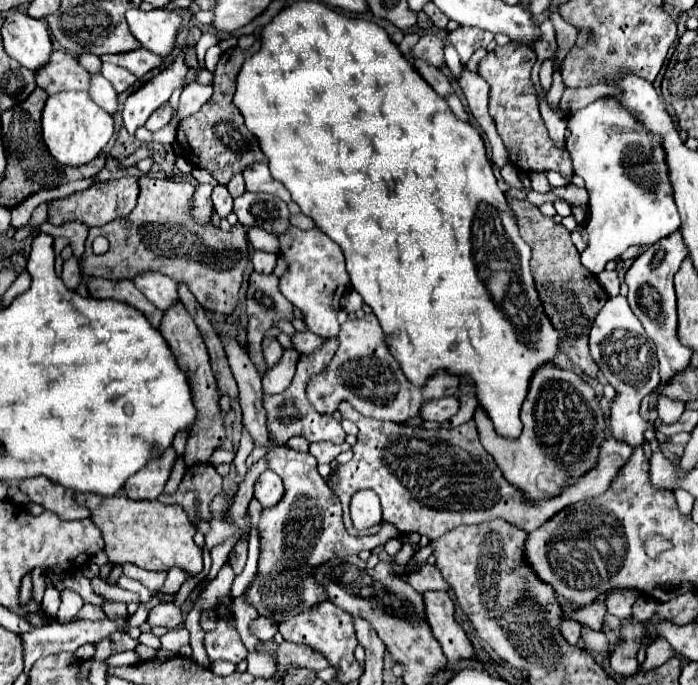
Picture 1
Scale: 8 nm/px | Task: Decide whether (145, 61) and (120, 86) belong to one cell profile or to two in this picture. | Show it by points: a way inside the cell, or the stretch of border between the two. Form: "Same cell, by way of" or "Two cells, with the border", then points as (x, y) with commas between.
Two cells, with the border (102, 63), (110, 62), (111, 64), (121, 66), (121, 68), (126, 68), (129, 72), (131, 72), (131, 74), (134, 74), (138, 79)

